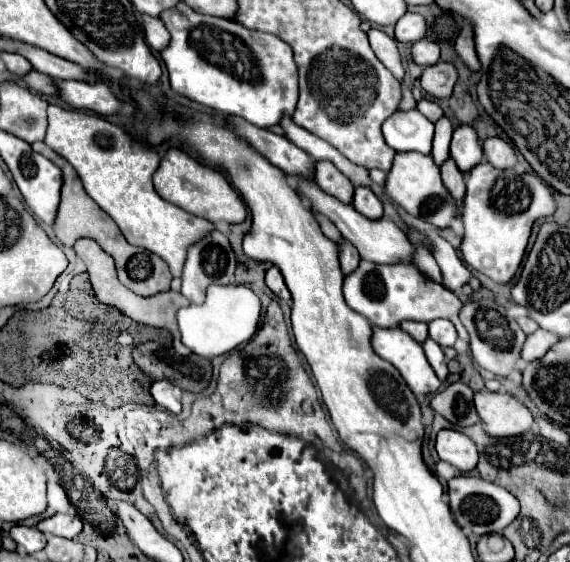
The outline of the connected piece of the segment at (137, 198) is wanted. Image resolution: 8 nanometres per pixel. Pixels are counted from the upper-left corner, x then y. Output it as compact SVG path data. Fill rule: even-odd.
M49 105L47 115L49 115L49 127L47 127L47 135L45 135L45 145L51 147L55 153L65 157L73 165L73 169L77 171L77 175L83 181L87 195L117 223L123 237L131 245L141 245L143 249L159 255L169 265L171 275L181 277L185 253L191 247L191 243L197 243L199 239L203 239L203 235L209 235L217 227L213 223L209 223L207 219L195 217L195 215L183 211L181 207L167 203L165 199L161 199L157 195L157 191L153 189L153 183L151 183L151 177L159 167L157 151L153 147L143 145L141 141L133 139L121 127L117 127L97 115L91 115L89 111L75 111L75 109L63 109L57 105Z

